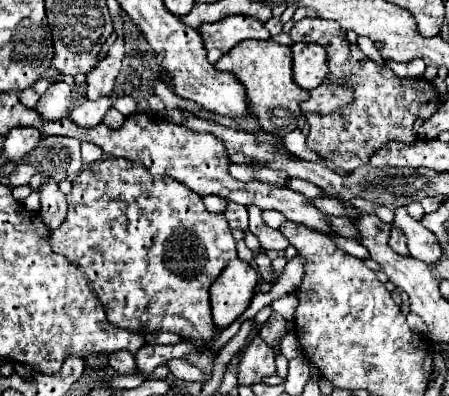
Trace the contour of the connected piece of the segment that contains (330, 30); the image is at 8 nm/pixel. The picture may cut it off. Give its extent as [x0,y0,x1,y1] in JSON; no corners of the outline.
[290,17,364,77]

